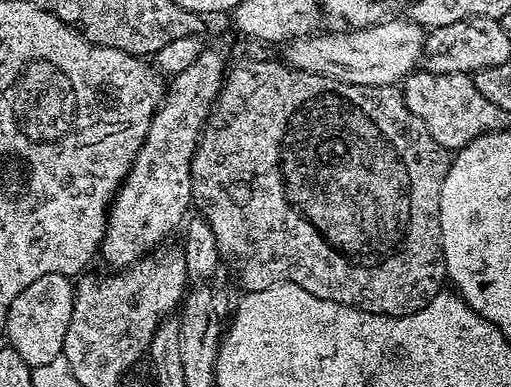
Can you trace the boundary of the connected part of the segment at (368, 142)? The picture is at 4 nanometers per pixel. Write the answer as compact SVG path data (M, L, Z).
M253 59L250 63L228 68L217 104L209 114L205 130L197 141L197 151L193 154L193 199L196 210L204 216L215 233L220 258L233 262L246 292L267 289L276 283L294 283L307 293L315 293L315 297L342 303L370 315L390 315L398 319L426 307L435 296L442 294L444 287L441 286L446 286L447 283L445 254L441 244L439 201L450 162L450 152L437 144L437 136L431 130L430 124L409 111L404 94L396 86L351 85L338 79L295 71L281 61L272 63L269 59Z

